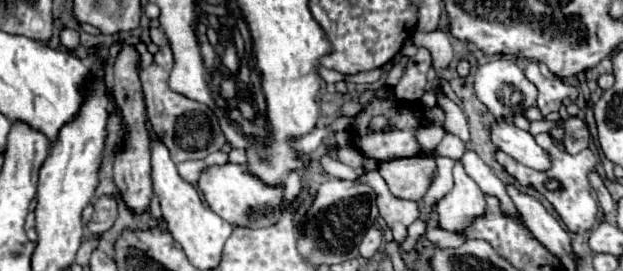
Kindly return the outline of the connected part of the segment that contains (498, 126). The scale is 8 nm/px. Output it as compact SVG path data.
M495 123L491 139L503 153L511 155L521 165L527 165L535 171L547 171L551 167L551 155L535 143L529 131L517 129L509 123Z

